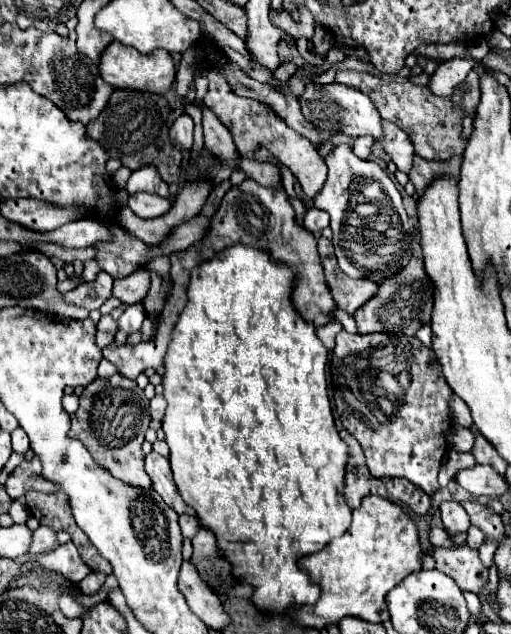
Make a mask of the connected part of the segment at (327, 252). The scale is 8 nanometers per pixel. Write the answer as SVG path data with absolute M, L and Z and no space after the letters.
M320 237L318 253L324 265L324 275L326 275L326 283L330 287L332 299L340 309L354 315L364 303L368 303L378 293L378 283L366 281L366 279L350 279L350 277L344 277L344 273L340 273L332 243L328 239Z

